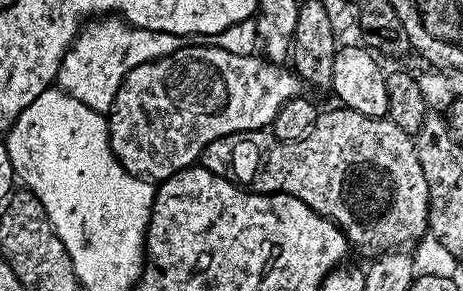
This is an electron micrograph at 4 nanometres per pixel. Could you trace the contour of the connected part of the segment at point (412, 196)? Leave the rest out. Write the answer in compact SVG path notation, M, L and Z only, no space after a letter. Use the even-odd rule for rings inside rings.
M326 109L322 112L319 120L315 120L315 129L304 140L280 142L273 135L272 129L269 128L235 132L231 136L223 136L219 140L207 144L207 148L199 159L200 165L204 166L206 170L210 170L213 174L219 174L222 178L228 178L230 182L236 182L238 186L254 194L282 193L290 194L299 200L303 200L303 204L307 204L307 208L311 208L316 214L322 214L330 222L334 222L344 232L350 247L354 251L358 250L365 257L365 260L376 260L382 254L388 254L396 251L398 248L404 247L401 246L404 242L413 242L416 238L426 237L429 228L429 193L427 192L427 180L423 177L423 168L419 165L419 156L417 155L417 147L414 139L407 132L403 132L403 128L399 128L395 123L389 121L388 117L372 118L371 116L363 116L354 110L336 109L329 111Z

